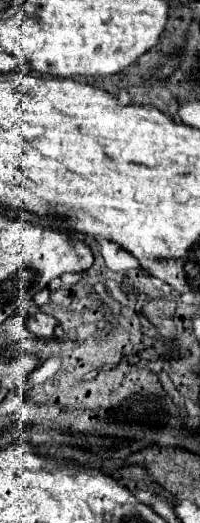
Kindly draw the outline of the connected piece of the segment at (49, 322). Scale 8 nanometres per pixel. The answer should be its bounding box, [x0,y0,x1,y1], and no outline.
[25,313,55,337]

